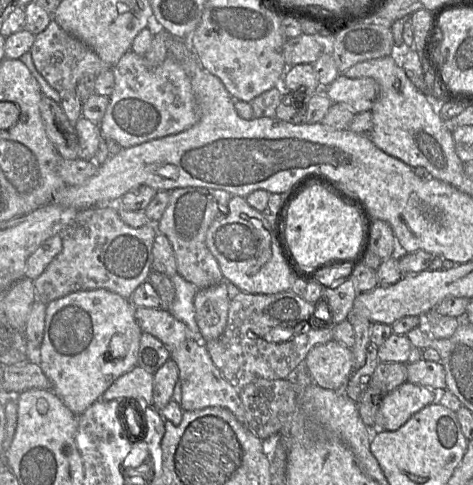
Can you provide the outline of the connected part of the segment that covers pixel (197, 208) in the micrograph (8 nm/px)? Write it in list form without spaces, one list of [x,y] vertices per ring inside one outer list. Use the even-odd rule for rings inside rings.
[[[186,187],[177,188],[170,192],[168,205],[156,223],[157,231],[170,241],[176,259],[177,273],[198,289],[218,284],[224,280],[219,264],[206,245],[206,233],[214,219],[220,214],[228,213],[228,203],[232,195],[221,189]]]

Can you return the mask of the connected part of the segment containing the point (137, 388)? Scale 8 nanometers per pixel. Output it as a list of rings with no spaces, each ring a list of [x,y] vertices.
[[[136,365],[118,377],[103,393],[101,399],[128,399],[138,401],[141,406],[152,405],[153,374]]]

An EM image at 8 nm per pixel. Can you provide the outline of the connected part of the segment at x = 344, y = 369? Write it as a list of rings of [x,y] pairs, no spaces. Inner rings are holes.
[[[335,340],[314,346],[304,364],[314,383],[334,391],[343,391],[354,371],[351,349]]]

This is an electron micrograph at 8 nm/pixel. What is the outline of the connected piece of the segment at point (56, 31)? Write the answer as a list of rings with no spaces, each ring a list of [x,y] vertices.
[[[54,19],[51,20],[45,30],[36,35],[30,52],[38,72],[51,87],[60,93],[69,89],[76,89],[78,81],[85,74],[98,75],[110,68],[95,51],[64,31]]]

